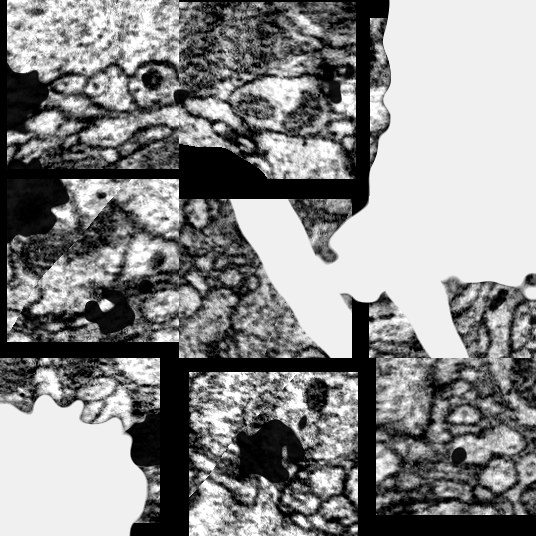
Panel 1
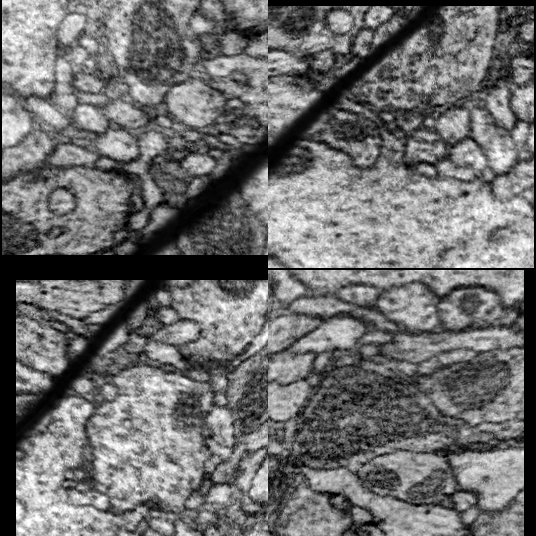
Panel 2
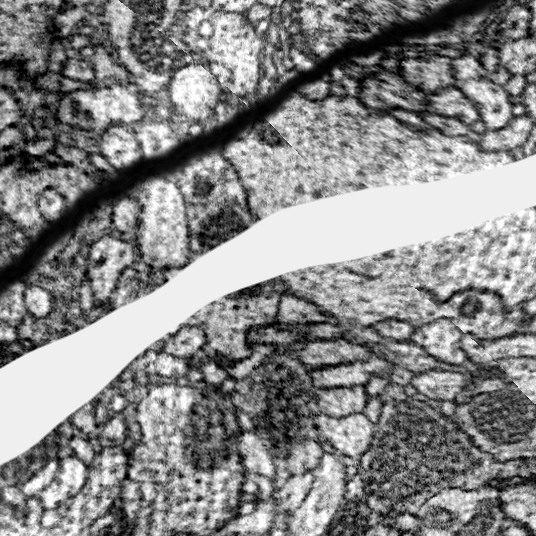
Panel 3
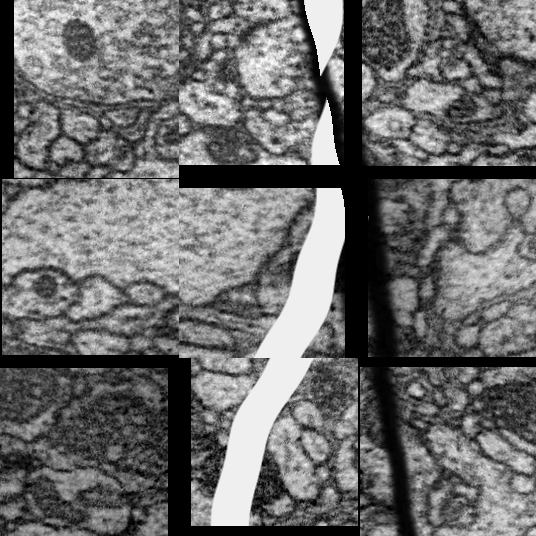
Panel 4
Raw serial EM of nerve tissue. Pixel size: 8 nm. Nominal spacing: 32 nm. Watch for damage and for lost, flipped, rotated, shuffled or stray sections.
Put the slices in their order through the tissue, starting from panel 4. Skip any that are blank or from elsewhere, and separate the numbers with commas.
4, 3, 1, 2

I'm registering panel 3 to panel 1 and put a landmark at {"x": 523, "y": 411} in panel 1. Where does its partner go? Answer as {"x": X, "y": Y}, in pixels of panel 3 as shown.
{"x": 143, "y": 76}

